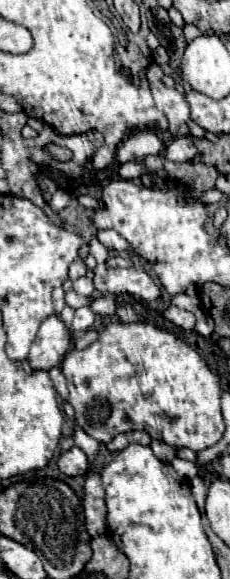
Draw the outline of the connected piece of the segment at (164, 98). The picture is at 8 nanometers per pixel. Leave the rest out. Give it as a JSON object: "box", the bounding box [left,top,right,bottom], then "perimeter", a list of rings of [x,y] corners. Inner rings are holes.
{"box":[147,64,189,136],"perimeter":[[[151,64],[147,68],[147,80],[149,88],[153,92],[157,108],[167,116],[169,120],[169,132],[173,136],[183,136],[185,130],[189,130],[189,104],[185,102],[185,94],[175,88],[167,88],[163,82],[163,70],[159,64]]]}

